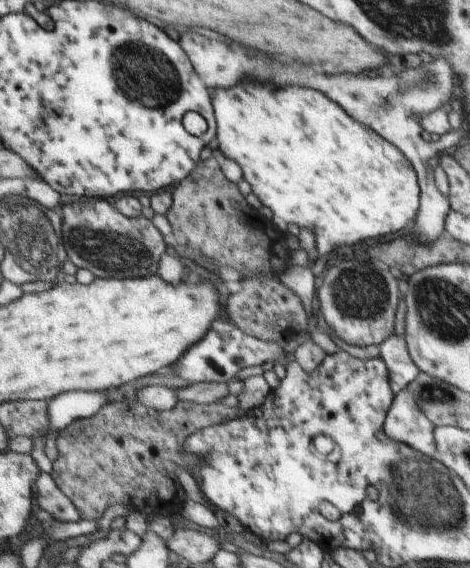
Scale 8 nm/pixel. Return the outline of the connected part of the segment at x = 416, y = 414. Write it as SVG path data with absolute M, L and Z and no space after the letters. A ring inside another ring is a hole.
M405 388L394 397L385 422L385 431L389 439L405 443L424 455L435 458L438 447L437 440L434 438L434 430L434 423L427 418L426 414L423 414L421 407L418 406L417 398L410 391Z

